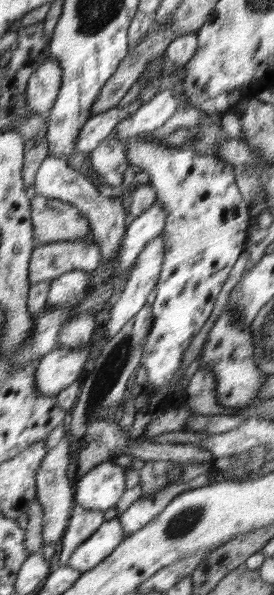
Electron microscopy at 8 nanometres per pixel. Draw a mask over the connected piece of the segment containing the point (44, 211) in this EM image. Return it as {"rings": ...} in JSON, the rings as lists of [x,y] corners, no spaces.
{"rings":[[[35,193],[33,200],[33,221],[34,221],[34,236],[40,245],[51,243],[54,241],[66,241],[66,240],[83,240],[91,234],[91,228],[86,218],[66,218],[66,210],[63,210],[67,203],[58,199],[48,198]]]}

